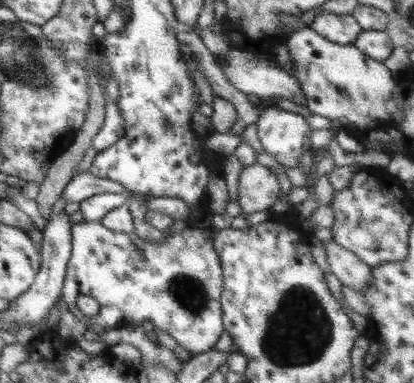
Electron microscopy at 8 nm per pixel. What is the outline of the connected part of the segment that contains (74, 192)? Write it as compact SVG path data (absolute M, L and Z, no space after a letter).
M88 171L73 175L71 179L67 187L63 190L60 201L66 200L66 203L75 202L80 204L83 200L87 200L87 198L100 193L125 193L127 190L119 182L93 176Z

